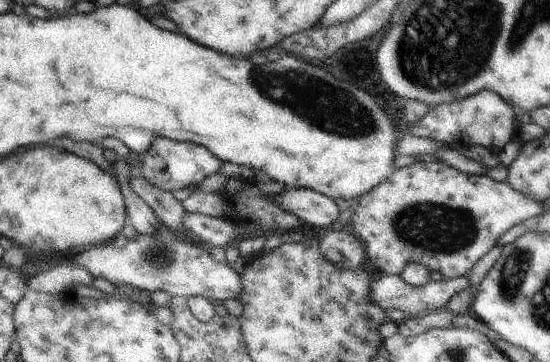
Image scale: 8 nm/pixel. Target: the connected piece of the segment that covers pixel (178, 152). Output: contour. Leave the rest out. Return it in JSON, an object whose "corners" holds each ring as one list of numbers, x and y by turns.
{"corners":[[155,139,151,148,140,157,143,166,138,169,138,174,144,176,152,185,168,192,197,186,206,177,217,173,223,165,223,161,213,157,211,151,207,151,205,147,199,147,195,143,177,143,171,139]]}

